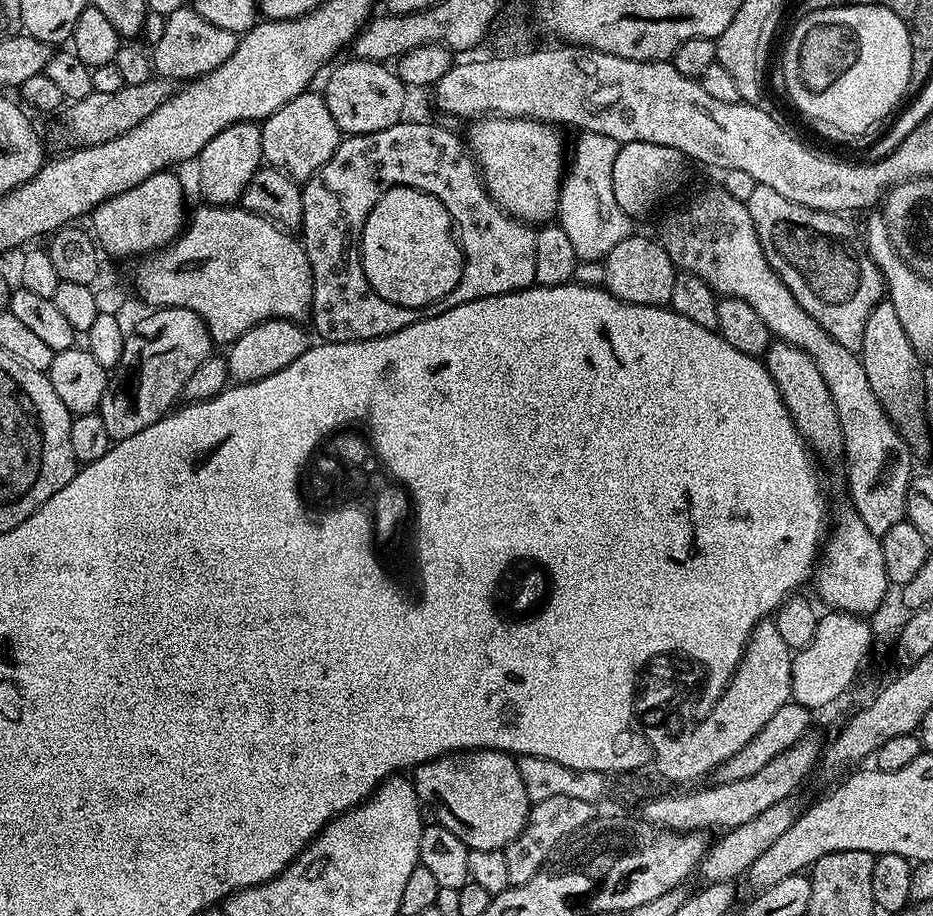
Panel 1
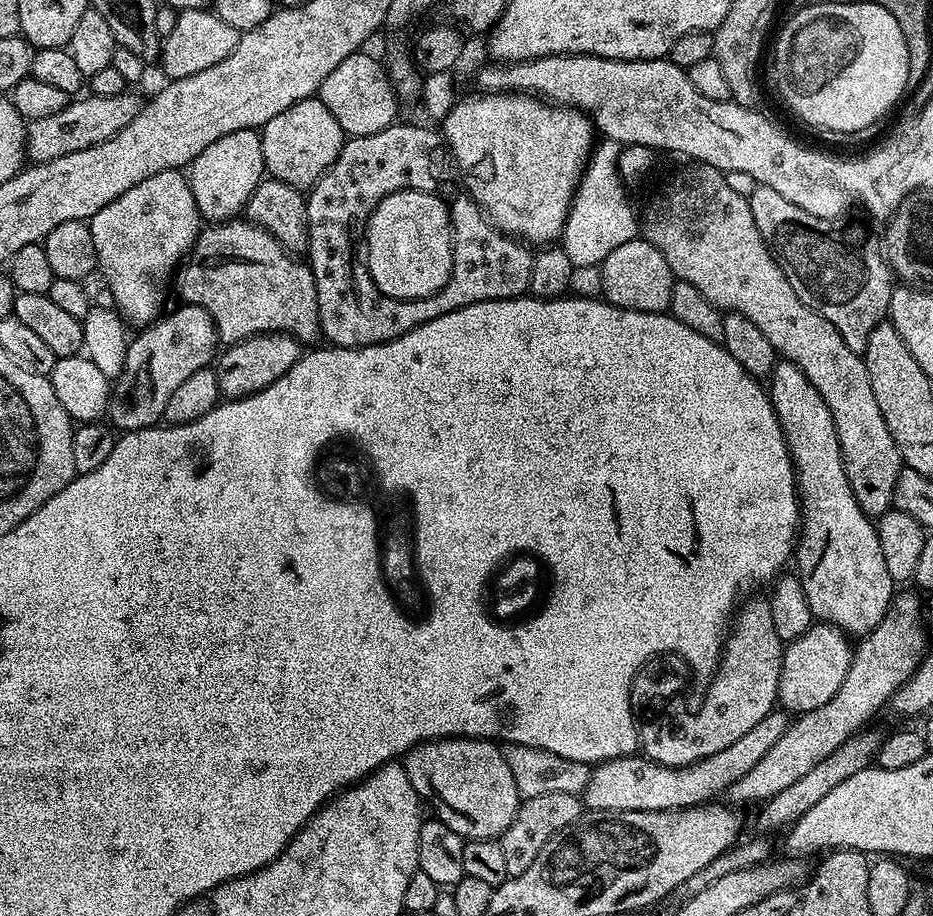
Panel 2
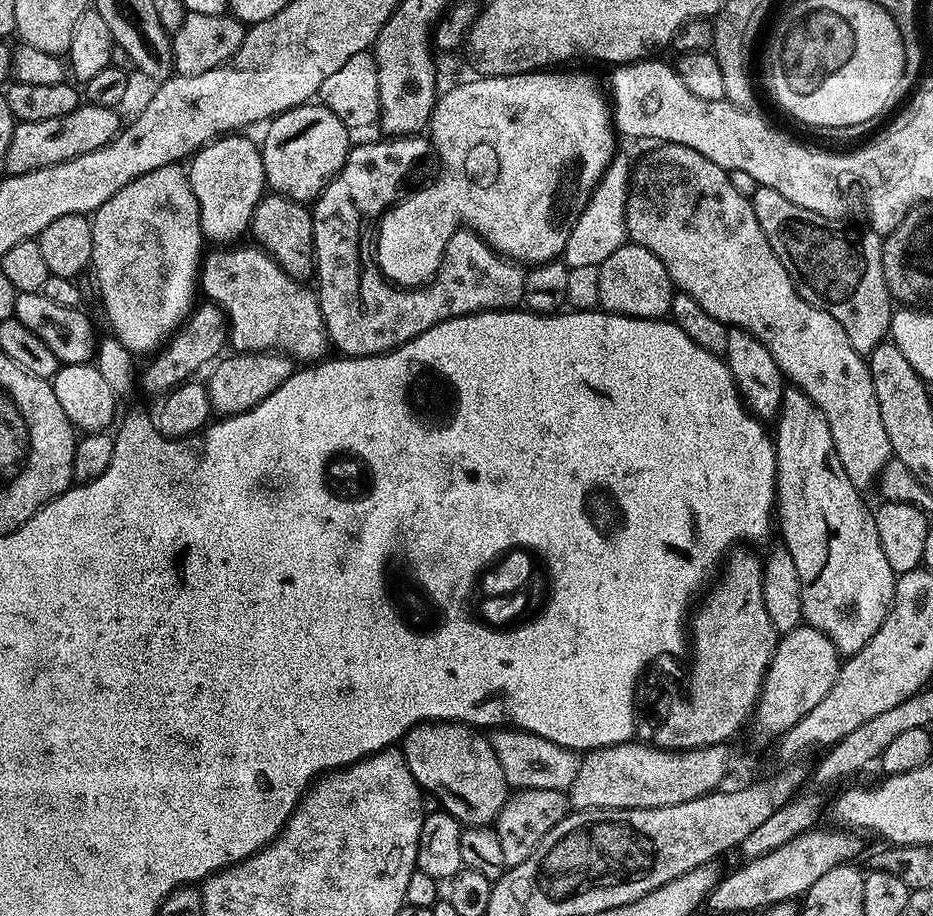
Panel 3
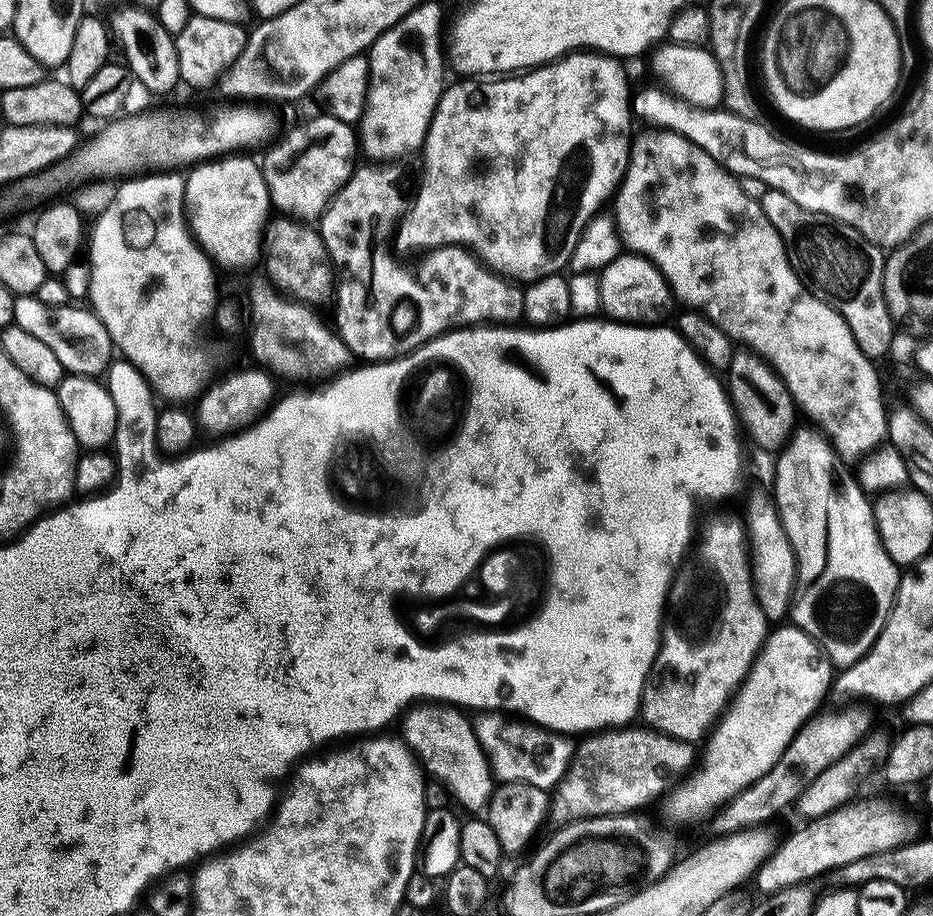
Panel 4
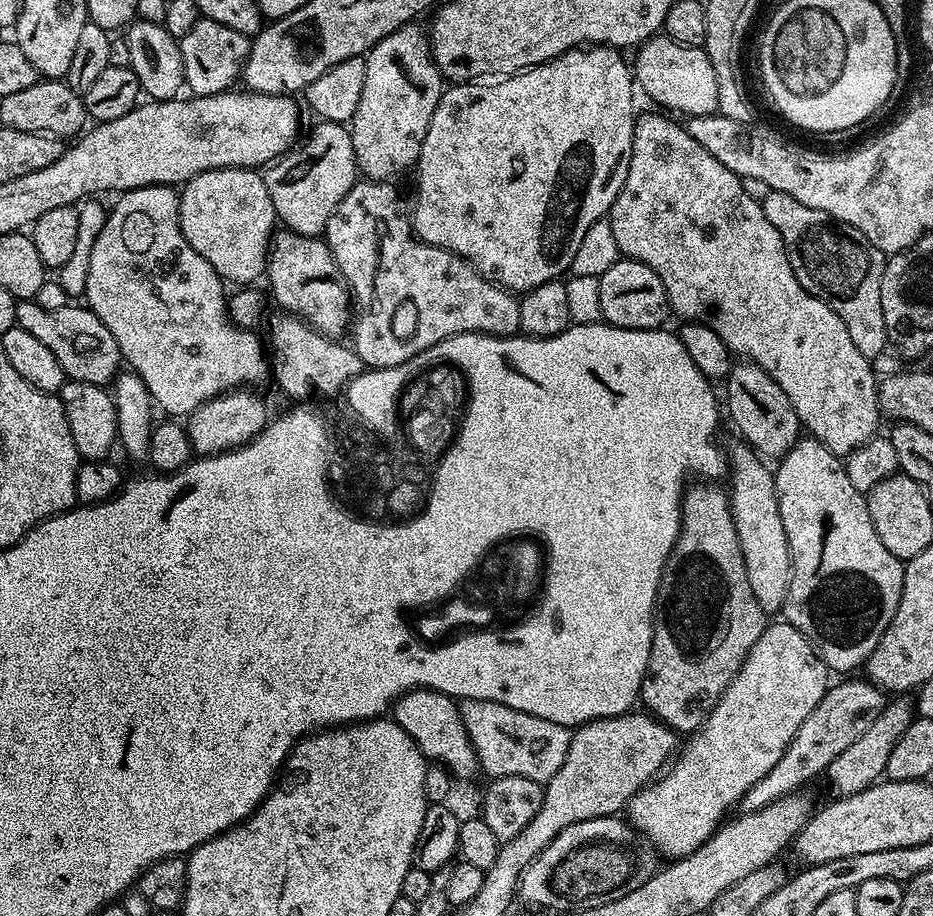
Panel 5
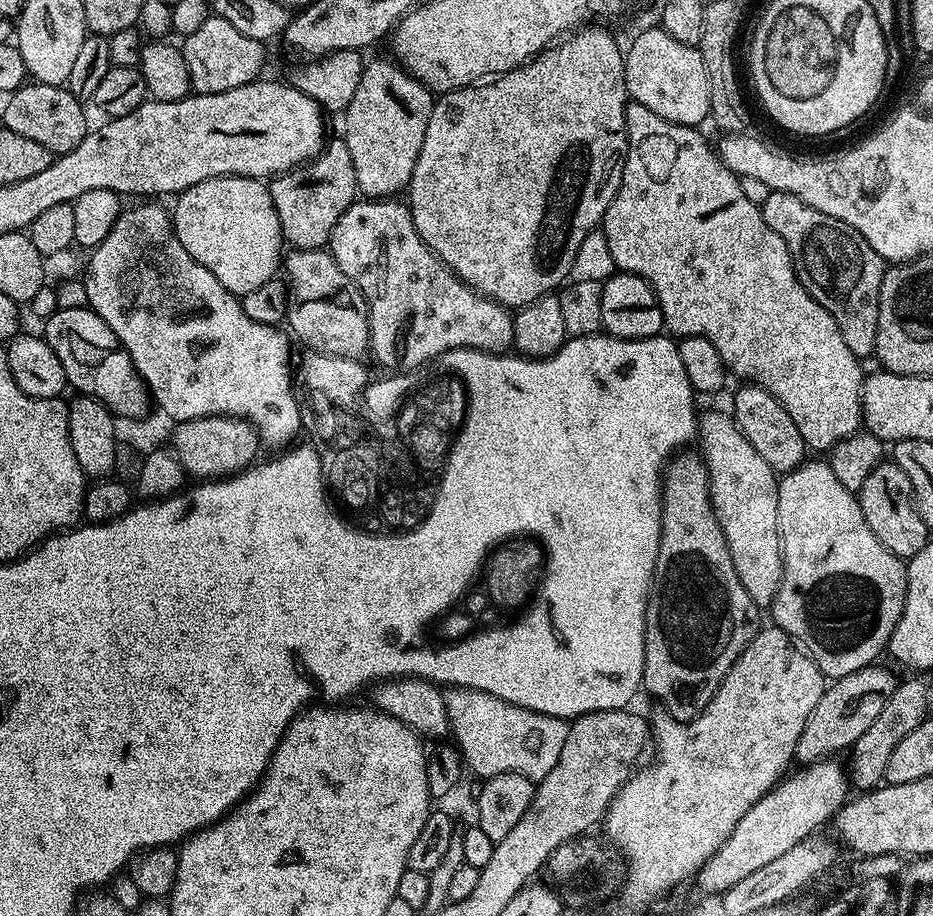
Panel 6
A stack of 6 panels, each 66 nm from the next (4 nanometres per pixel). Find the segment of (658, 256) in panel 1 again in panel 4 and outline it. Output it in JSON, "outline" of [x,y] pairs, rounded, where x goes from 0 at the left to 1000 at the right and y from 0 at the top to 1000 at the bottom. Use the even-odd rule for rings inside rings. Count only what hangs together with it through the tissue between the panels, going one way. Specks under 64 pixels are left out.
{"outline":[[[666,277],[658,286],[654,286],[642,298],[643,331],[646,344],[667,354],[684,354],[687,356],[707,356],[713,353],[716,340],[722,333],[720,318],[717,317],[711,299],[703,289],[691,279]]]}

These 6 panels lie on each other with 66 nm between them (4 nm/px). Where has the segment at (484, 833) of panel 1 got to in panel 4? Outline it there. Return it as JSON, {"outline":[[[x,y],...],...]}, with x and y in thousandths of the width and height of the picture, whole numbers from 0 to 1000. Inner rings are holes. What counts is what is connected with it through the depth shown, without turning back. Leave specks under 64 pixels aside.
{"outline":[[[459,766],[453,771],[442,771],[432,778],[433,800],[431,807],[442,820],[443,825],[450,832],[451,840],[462,850],[472,853],[480,861],[483,872],[489,873],[497,882],[503,882],[503,888],[510,889],[513,884],[522,883],[523,872],[527,869],[529,859],[529,846],[527,837],[523,835],[523,824],[517,819],[517,814],[510,805],[507,787],[501,786],[498,778],[489,771],[473,771],[467,766]]]}

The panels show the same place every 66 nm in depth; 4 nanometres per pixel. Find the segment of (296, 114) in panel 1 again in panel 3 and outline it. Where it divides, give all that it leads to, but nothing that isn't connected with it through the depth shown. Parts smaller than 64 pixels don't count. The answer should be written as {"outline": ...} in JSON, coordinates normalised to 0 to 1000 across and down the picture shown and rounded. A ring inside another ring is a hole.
{"outline":[[[354,121],[330,135],[318,148],[303,157],[300,153],[287,153],[281,157],[283,195],[295,213],[329,224],[346,210],[352,198],[359,194],[369,183],[375,160],[375,141]]]}

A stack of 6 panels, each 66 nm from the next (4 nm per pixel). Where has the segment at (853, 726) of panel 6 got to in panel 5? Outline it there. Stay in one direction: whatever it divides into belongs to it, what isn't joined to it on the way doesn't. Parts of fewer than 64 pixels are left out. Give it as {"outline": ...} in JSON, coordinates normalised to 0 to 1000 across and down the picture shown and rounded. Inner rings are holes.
{"outline":[[[925,741],[913,742],[910,747],[900,747],[889,750],[883,761],[877,766],[877,771],[855,793],[855,801],[842,814],[838,828],[834,828],[831,836],[797,868],[795,882],[797,886],[811,886],[814,882],[820,882],[822,878],[830,878],[840,869],[848,869],[865,852],[870,852],[875,846],[886,844],[887,837],[898,823],[906,817],[904,809],[897,810],[900,799],[905,798],[913,788],[913,782],[923,778],[939,777],[947,772],[950,760],[940,748],[927,745]]]}

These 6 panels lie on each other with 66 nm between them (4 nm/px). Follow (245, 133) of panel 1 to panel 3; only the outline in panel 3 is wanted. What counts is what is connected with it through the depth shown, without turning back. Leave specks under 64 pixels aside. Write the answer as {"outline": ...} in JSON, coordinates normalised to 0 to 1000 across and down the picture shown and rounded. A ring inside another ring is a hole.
{"outline":[[[244,146],[221,157],[205,171],[206,180],[200,180],[199,183],[202,198],[214,230],[214,252],[222,261],[224,258],[227,262],[236,262],[232,264],[253,264],[247,262],[255,261],[260,253],[265,254],[279,215],[285,210],[283,172],[280,163],[272,154],[253,147],[255,146]]]}

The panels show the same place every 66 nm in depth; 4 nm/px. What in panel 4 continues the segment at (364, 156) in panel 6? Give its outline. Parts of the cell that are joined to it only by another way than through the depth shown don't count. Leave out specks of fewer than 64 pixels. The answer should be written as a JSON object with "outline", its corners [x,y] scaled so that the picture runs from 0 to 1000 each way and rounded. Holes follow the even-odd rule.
{"outline":[[[451,2],[435,20],[414,33],[394,53],[394,106],[390,123],[384,132],[384,157],[399,177],[424,177],[428,170],[449,167],[454,159],[461,133],[467,123],[472,105],[476,102],[478,86],[478,57],[472,53],[472,25],[476,13],[467,4]]]}

